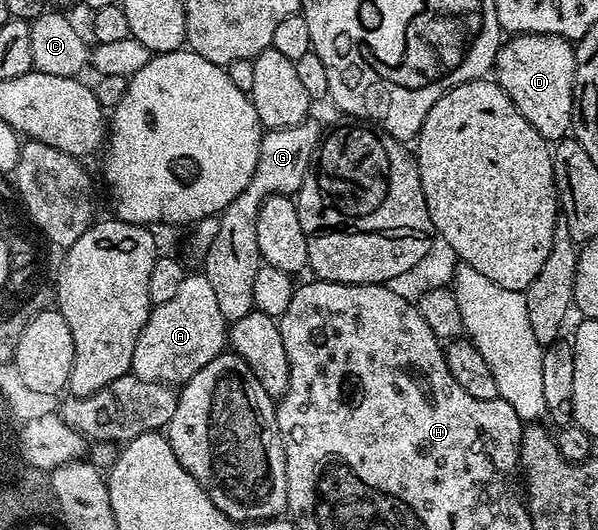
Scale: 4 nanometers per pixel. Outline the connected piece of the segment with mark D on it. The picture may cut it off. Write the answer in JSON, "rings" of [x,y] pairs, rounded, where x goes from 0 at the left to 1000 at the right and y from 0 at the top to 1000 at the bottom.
{"rings":[[[853,66],[829,100],[824,147],[836,160],[836,168],[843,168],[843,175],[849,175],[849,183],[856,183],[856,198],[863,198],[863,206],[870,206],[870,213],[885,228],[890,243],[896,243],[896,251],[903,251],[906,260],[915,266],[948,260],[960,228],[960,91],[962,83],[955,75],[938,74],[935,66]]]}

